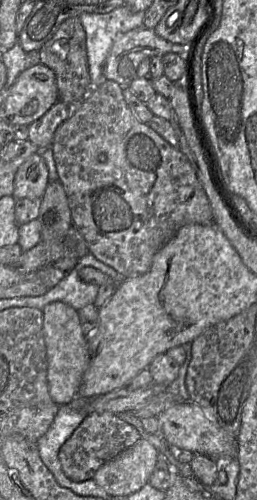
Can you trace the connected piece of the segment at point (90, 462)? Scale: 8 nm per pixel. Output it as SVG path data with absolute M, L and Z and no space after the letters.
M110 412L86 414L81 424L59 450L59 460L65 475L74 482L93 479L96 472L122 451L142 438L139 431L118 415Z

